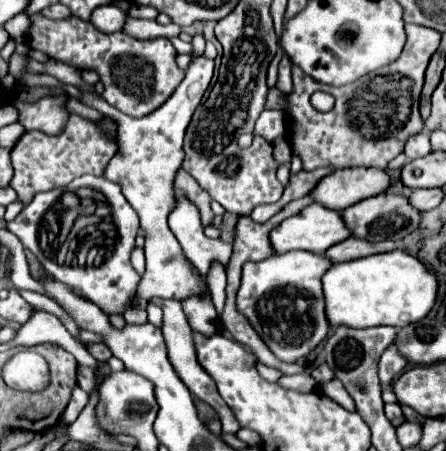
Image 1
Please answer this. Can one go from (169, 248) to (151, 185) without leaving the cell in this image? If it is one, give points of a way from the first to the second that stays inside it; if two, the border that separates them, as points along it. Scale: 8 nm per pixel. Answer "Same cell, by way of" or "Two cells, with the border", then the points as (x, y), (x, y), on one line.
Same cell, by way of (162, 245)

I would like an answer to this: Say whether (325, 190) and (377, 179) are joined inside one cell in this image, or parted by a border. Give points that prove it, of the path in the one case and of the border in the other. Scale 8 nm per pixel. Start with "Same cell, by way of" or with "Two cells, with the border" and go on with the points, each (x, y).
Same cell, by way of (351, 191)

